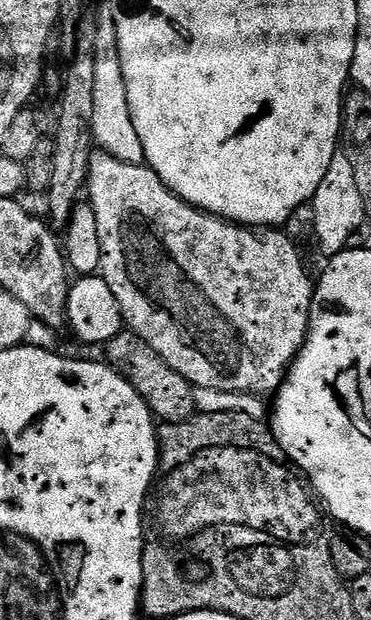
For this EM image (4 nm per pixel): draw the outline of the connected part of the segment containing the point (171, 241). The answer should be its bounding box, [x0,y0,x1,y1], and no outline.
[85,151,316,395]

